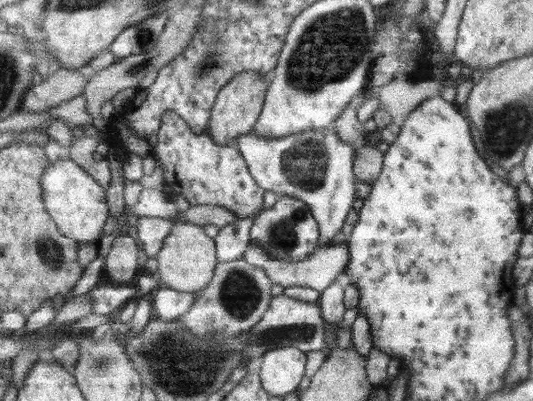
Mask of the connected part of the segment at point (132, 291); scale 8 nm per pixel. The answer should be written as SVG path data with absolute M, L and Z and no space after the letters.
M95 285L89 291L94 299L94 314L113 316L124 308L131 299L138 298L140 293L133 286L114 287L111 285Z

